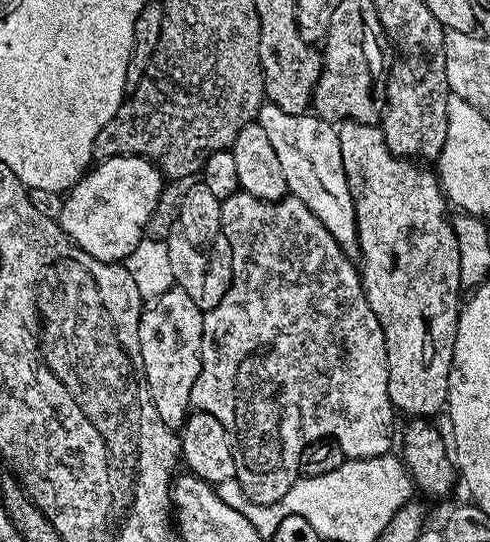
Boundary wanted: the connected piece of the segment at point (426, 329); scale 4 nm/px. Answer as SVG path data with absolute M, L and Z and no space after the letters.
M344 120L337 129L340 158L344 158L344 174L356 210L362 289L366 292L368 306L372 306L372 314L379 319L387 342L390 401L399 413L407 412L407 417L434 418L438 411L446 408L448 370L452 366L460 311L458 291L464 288L460 278L460 246L451 217L446 217L446 193L437 175L426 169L429 167L397 156L386 145L381 127Z

